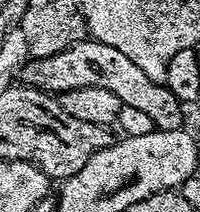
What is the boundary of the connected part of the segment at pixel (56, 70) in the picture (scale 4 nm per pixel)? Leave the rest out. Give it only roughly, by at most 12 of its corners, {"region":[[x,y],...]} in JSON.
{"region":[[86,37],[30,58],[20,82],[60,93],[99,85],[151,117],[182,126],[182,100],[135,61]]}

